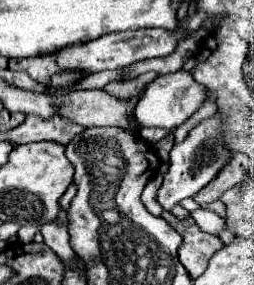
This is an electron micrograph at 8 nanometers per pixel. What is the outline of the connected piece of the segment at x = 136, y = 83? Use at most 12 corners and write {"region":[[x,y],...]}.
{"region":[[154,72],[106,84],[106,92],[130,100],[156,78]]}

